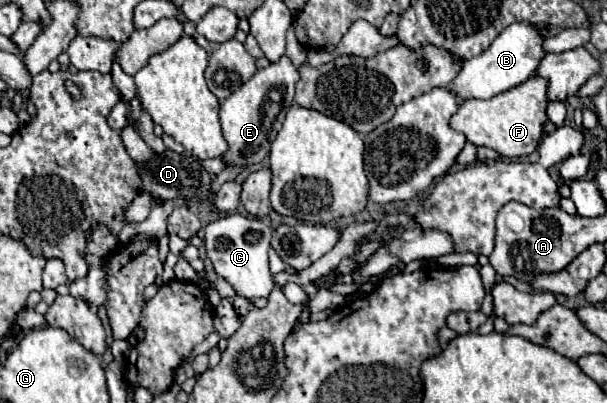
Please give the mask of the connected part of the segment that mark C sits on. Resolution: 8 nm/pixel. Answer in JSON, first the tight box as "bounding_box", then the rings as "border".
{"bounding_box":[205,214,273,298],"border":[[[229,214],[215,222],[209,222],[205,228],[205,250],[207,258],[213,262],[217,276],[225,278],[233,290],[243,298],[267,298],[273,290],[273,278],[269,272],[269,240],[271,226],[255,216]]]}

